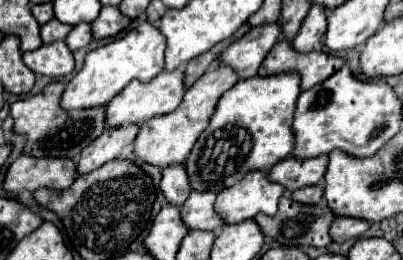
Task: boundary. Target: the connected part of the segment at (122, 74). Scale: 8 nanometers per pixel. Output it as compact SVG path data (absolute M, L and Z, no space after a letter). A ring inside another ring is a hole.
M143 21L135 29L125 31L121 37L87 53L83 69L69 81L63 93L63 109L91 109L109 103L131 79L151 81L165 69L165 37L159 29Z

